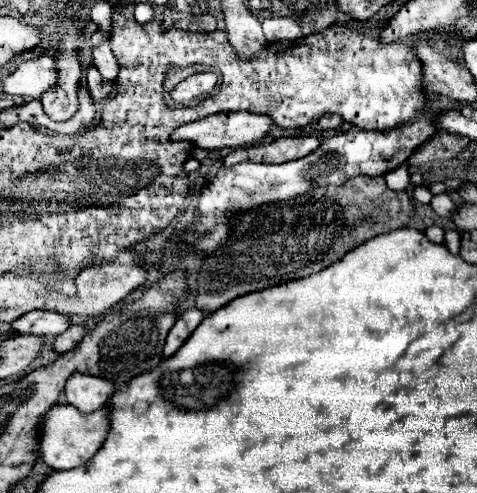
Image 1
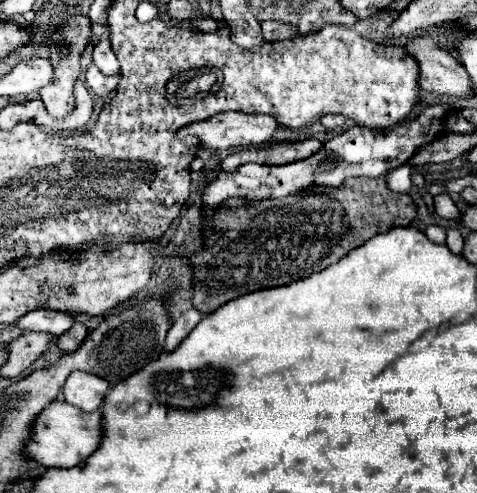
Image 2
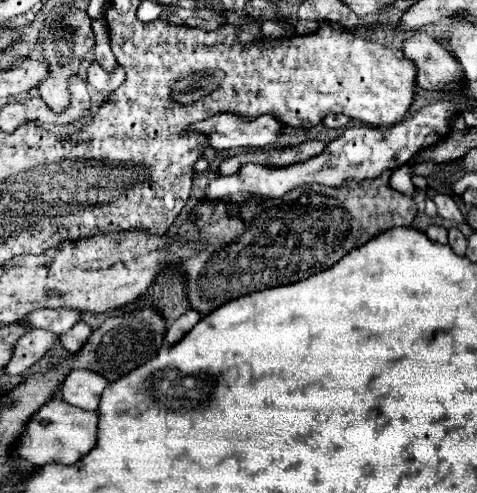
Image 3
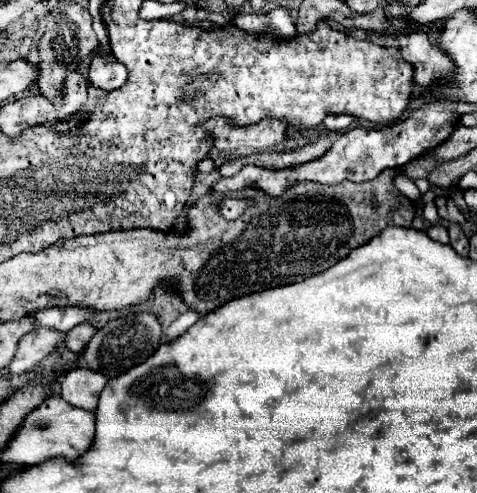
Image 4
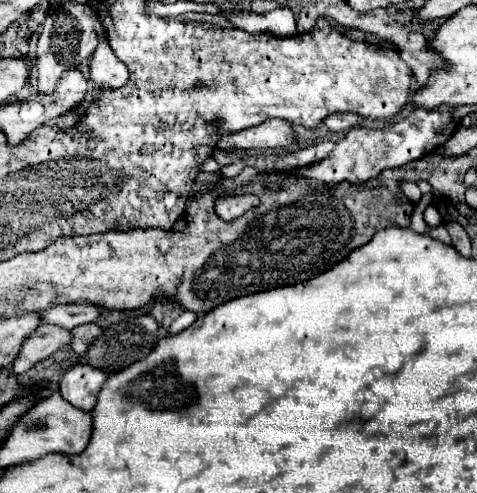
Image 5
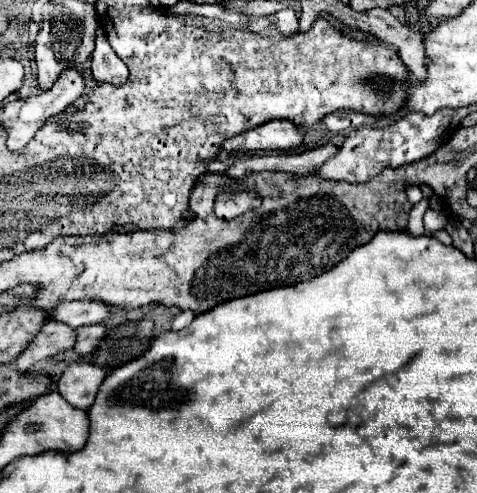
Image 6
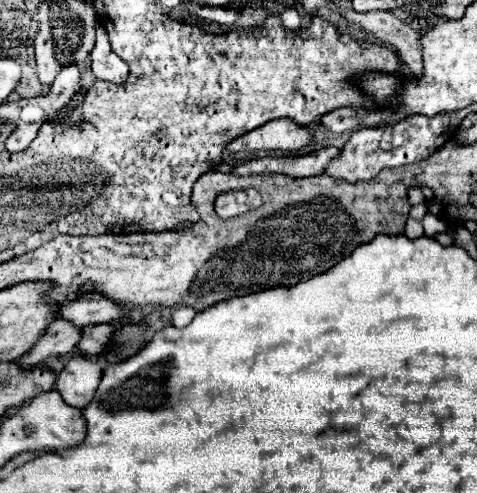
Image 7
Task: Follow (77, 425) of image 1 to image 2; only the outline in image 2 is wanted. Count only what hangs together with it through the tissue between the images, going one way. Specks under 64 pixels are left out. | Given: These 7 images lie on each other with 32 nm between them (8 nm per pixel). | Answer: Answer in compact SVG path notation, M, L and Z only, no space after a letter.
M52 402L32 426L32 444L28 446L28 456L48 468L72 468L82 464L100 446L102 436L102 412L80 412L76 406L66 402Z

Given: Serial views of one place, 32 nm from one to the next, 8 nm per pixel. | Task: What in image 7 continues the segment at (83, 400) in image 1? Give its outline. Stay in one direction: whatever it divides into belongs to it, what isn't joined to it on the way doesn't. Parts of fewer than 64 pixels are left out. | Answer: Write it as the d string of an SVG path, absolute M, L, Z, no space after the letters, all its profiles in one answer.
M74 356L56 380L56 390L74 408L86 408L102 380L102 364L84 356Z

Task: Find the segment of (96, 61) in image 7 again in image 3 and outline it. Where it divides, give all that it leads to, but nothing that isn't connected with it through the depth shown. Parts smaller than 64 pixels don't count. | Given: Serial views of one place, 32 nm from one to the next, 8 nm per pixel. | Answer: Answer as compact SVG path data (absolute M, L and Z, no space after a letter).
M96 62L90 64L88 68L88 78L86 82L100 94L108 96L110 92L114 92L122 82L124 82L124 70L118 66L114 72L106 72L102 70Z

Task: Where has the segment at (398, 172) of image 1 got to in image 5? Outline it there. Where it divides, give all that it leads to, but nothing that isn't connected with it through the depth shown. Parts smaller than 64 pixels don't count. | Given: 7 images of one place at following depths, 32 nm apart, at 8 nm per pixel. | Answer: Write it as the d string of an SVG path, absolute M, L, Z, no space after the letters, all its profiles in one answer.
M402 182L400 188L402 188L402 192L406 194L406 198L408 198L410 202L414 202L414 204L422 198L422 192L420 192L420 188L418 188L414 182Z

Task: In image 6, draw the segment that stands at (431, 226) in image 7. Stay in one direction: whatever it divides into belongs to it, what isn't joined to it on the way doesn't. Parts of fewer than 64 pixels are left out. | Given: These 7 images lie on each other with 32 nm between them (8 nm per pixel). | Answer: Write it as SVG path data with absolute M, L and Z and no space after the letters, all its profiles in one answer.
M428 208L426 214L424 214L424 226L426 226L426 232L428 232L428 234L430 234L430 232L436 232L436 230L440 230L440 228L444 228L446 222L448 222L446 214L436 212L436 210L432 210L432 208Z

